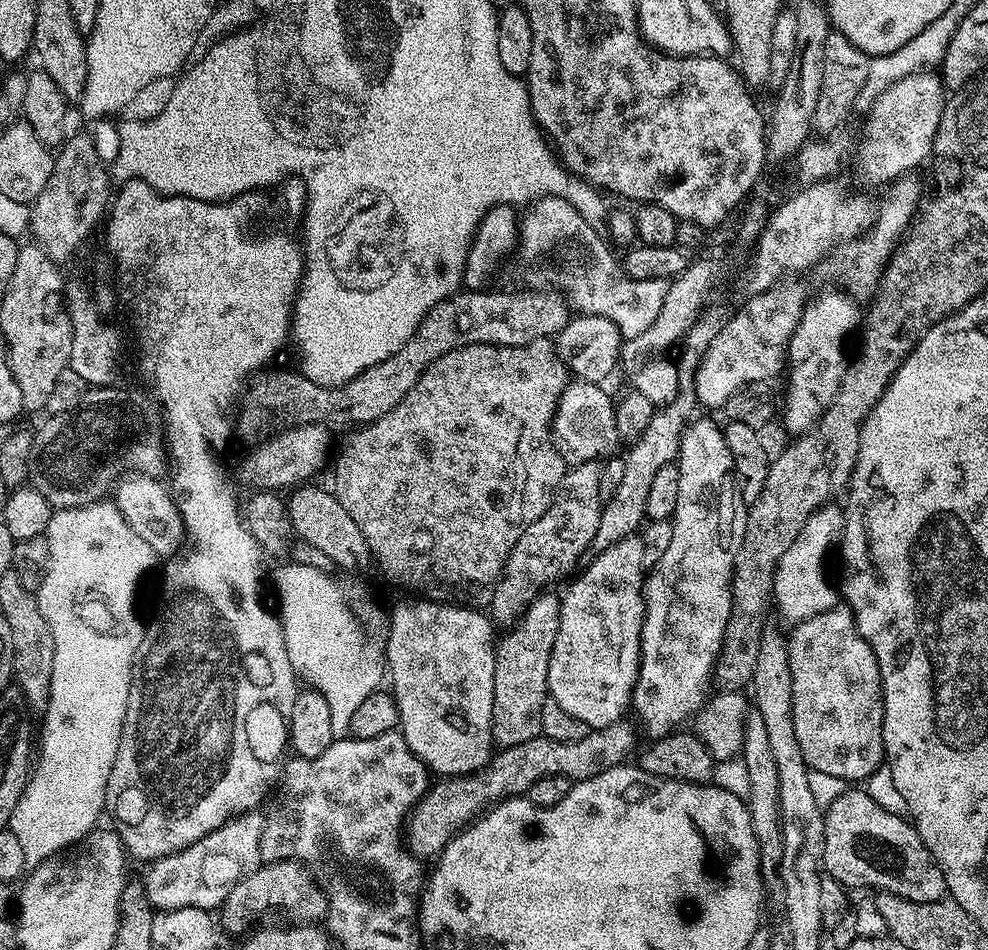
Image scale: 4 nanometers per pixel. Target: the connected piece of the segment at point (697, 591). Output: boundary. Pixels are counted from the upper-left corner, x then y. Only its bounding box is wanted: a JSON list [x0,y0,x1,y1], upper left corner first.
[630,419,746,741]

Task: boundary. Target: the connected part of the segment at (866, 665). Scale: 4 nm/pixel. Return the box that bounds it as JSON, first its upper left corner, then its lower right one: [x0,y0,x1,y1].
[786,606,885,782]

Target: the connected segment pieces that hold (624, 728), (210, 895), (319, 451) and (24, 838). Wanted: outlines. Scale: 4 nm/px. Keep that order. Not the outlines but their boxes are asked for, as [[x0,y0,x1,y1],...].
[[406,718,637,858],[142,810,263,912],[240,424,328,491],[10,502,154,866]]

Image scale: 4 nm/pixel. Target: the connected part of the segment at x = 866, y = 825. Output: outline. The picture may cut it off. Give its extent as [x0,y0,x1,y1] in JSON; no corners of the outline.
[823,786,948,902]

